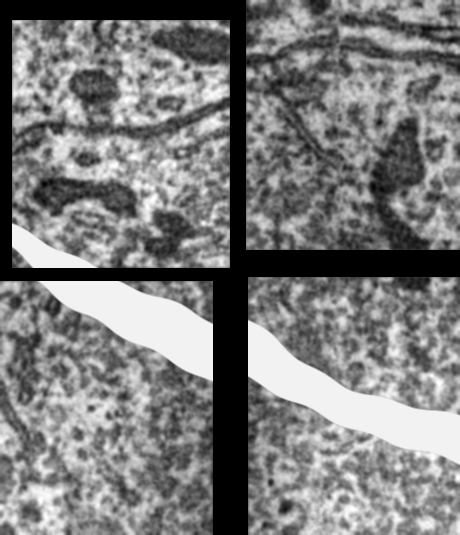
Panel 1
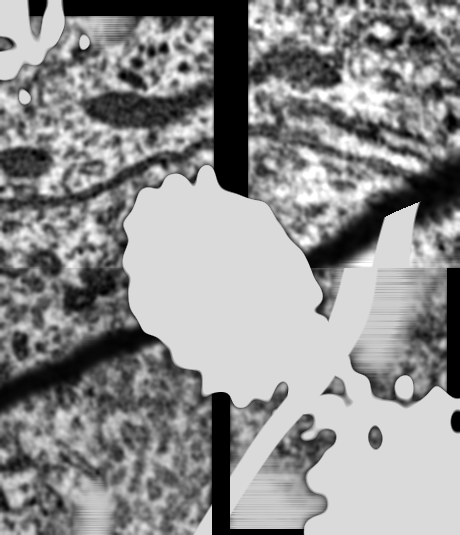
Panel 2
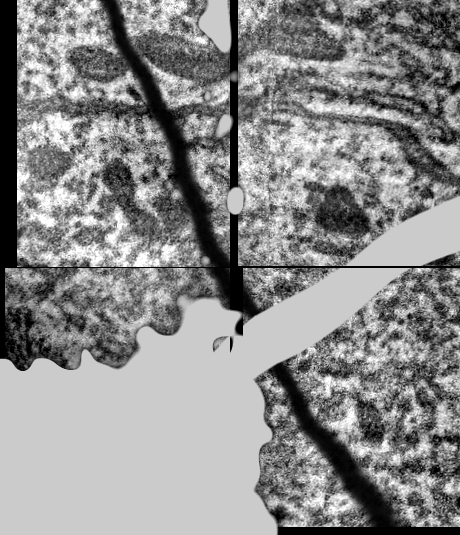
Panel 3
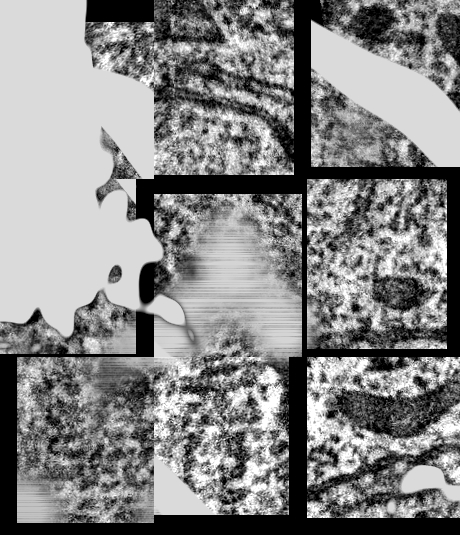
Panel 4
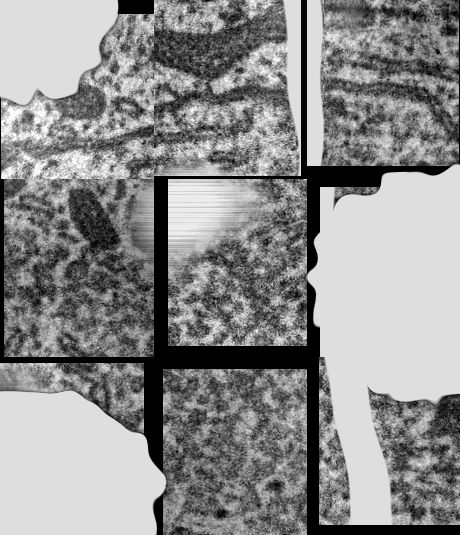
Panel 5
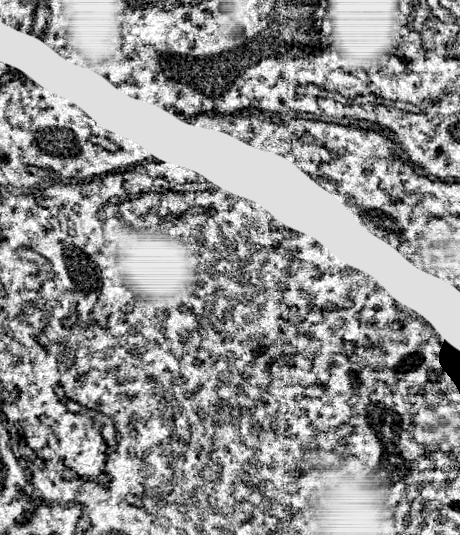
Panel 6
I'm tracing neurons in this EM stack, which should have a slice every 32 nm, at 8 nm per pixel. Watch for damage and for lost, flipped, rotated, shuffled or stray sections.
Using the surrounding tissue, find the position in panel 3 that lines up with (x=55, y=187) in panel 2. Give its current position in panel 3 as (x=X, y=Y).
(x=123, y=93)

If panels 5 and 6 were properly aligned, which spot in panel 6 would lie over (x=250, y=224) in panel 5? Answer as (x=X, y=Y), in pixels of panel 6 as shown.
(x=213, y=280)

